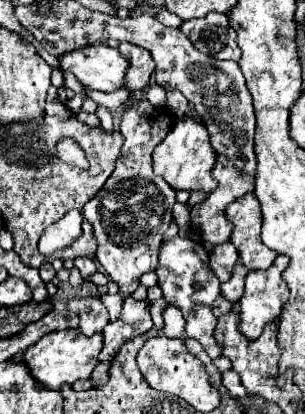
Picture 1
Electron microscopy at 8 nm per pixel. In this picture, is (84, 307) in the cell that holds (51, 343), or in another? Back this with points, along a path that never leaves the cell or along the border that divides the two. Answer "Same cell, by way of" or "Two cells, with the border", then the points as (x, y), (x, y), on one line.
Two cells, with the border (79, 328), (79, 331), (82, 332), (84, 336), (93, 336), (94, 334), (102, 333)

